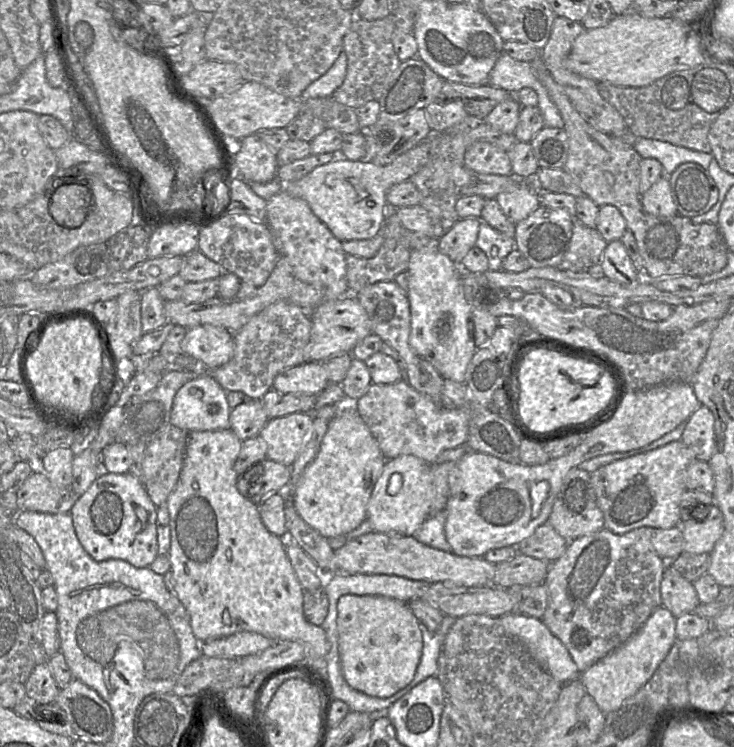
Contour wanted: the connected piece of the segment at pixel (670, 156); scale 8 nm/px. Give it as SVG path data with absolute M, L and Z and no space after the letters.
M637 138L634 142L634 149L642 159L658 160L662 164L666 176L670 176L679 165L688 162L708 169L713 159L712 153L693 151L668 142L648 138Z

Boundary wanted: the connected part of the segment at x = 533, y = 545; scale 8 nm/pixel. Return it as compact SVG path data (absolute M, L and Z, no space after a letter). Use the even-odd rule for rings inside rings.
M546 522L517 545L517 552L535 559L554 562L564 553L568 543Z

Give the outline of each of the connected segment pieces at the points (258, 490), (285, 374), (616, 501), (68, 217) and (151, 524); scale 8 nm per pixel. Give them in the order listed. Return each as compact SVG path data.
M265 459L238 475L237 489L243 497L259 506L270 494L284 494L290 485L291 474L292 467Z
M304 362L281 372L273 389L283 394L319 395L330 384L322 362Z
M679 440L594 471L591 485L604 516L604 528L621 535L640 527L669 529L679 525L680 500L687 490L686 469L694 459L693 452Z
M80 184L62 185L50 199L49 212L59 225L76 228L84 222L90 203L88 187Z
M102 470L88 490L77 498L70 514L80 543L95 561L121 559L134 567L145 568L158 556L157 508L135 476Z

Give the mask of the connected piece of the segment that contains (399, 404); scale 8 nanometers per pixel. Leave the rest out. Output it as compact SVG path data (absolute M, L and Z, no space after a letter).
M406 380L394 384L372 383L353 406L376 439L386 460L414 455L433 464L443 451L465 446L468 439L466 408L443 407L415 390Z

